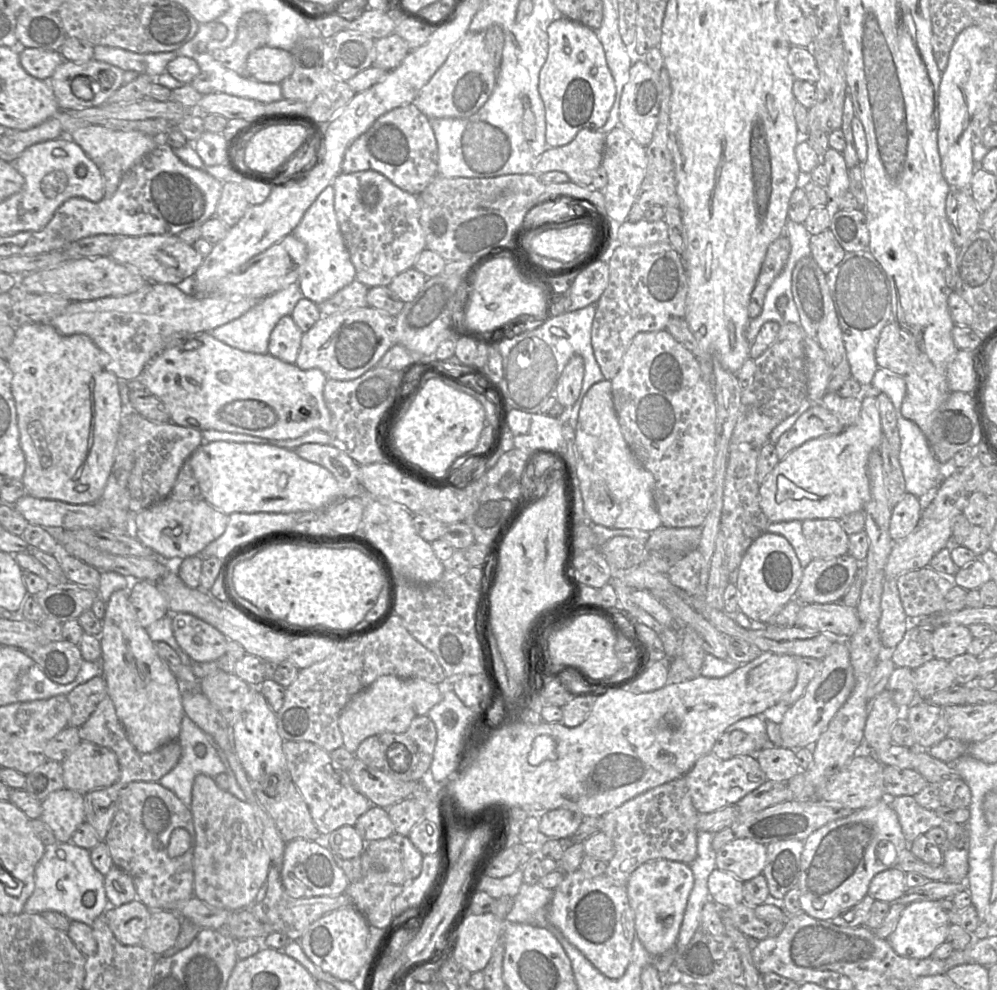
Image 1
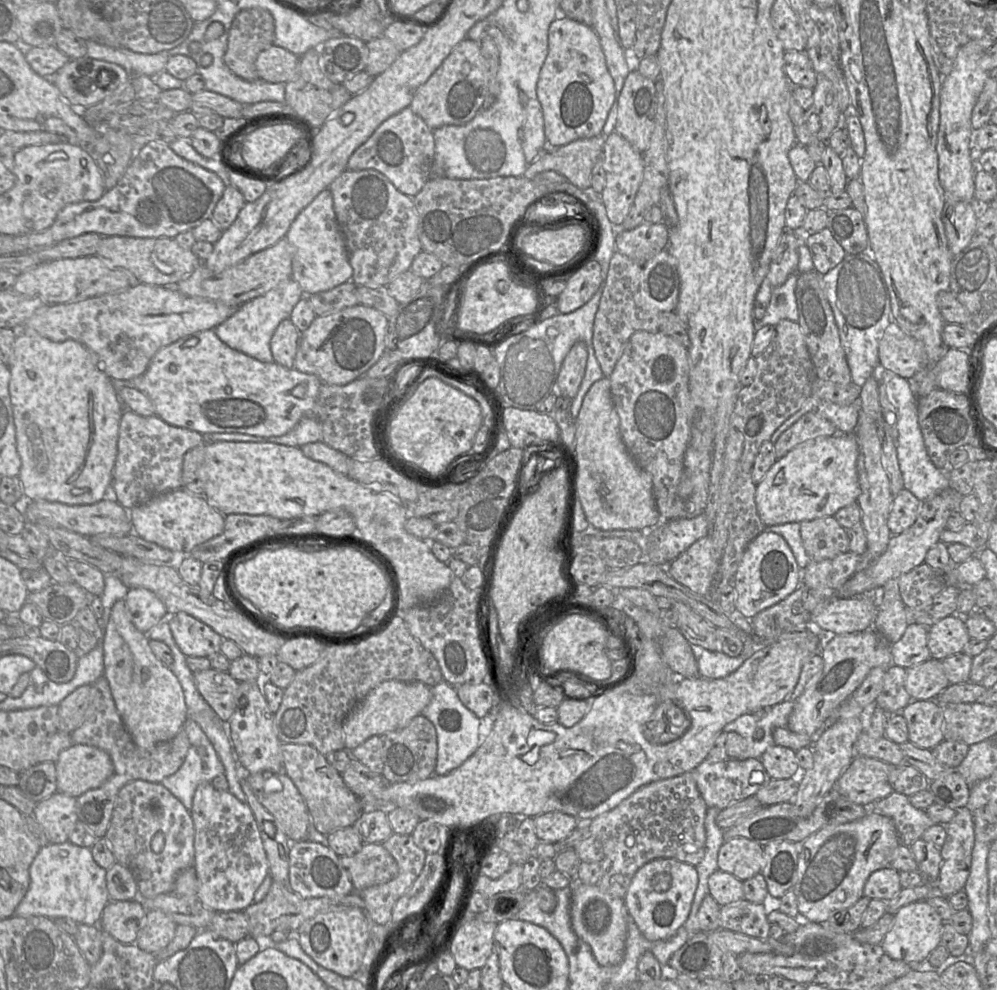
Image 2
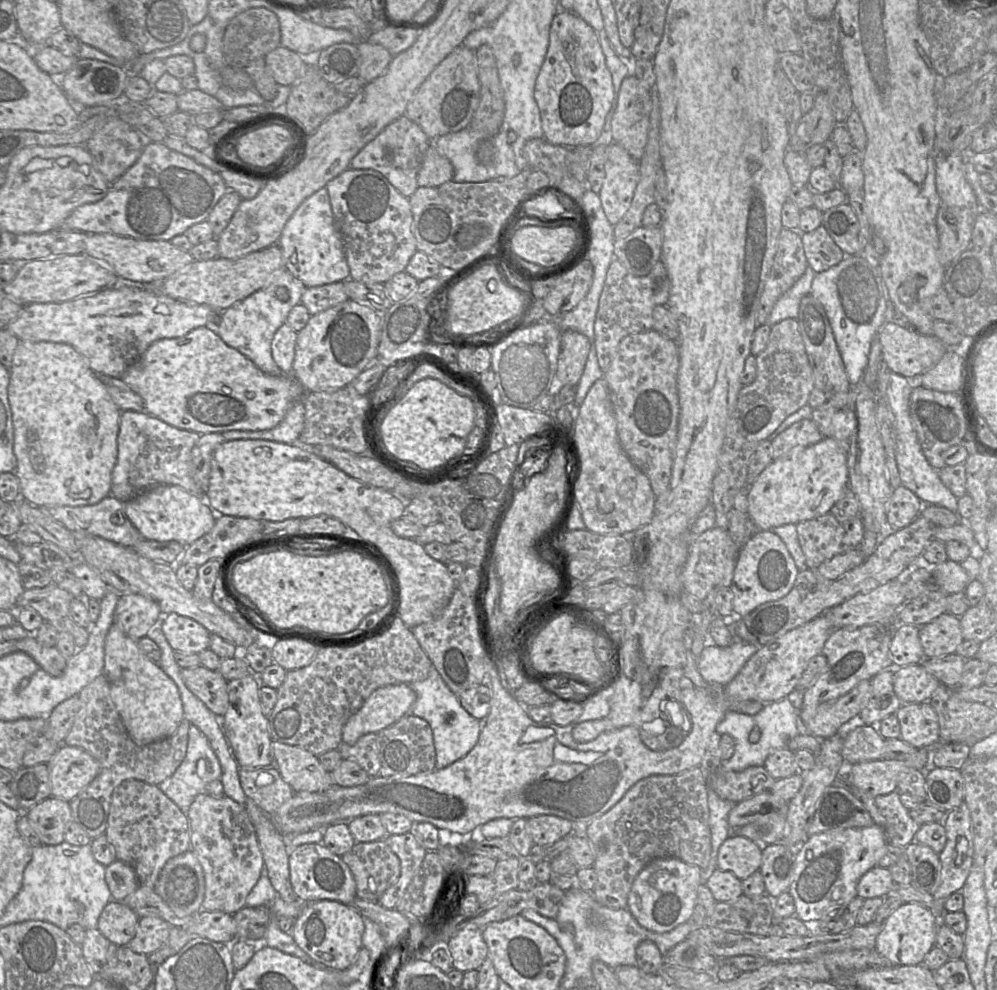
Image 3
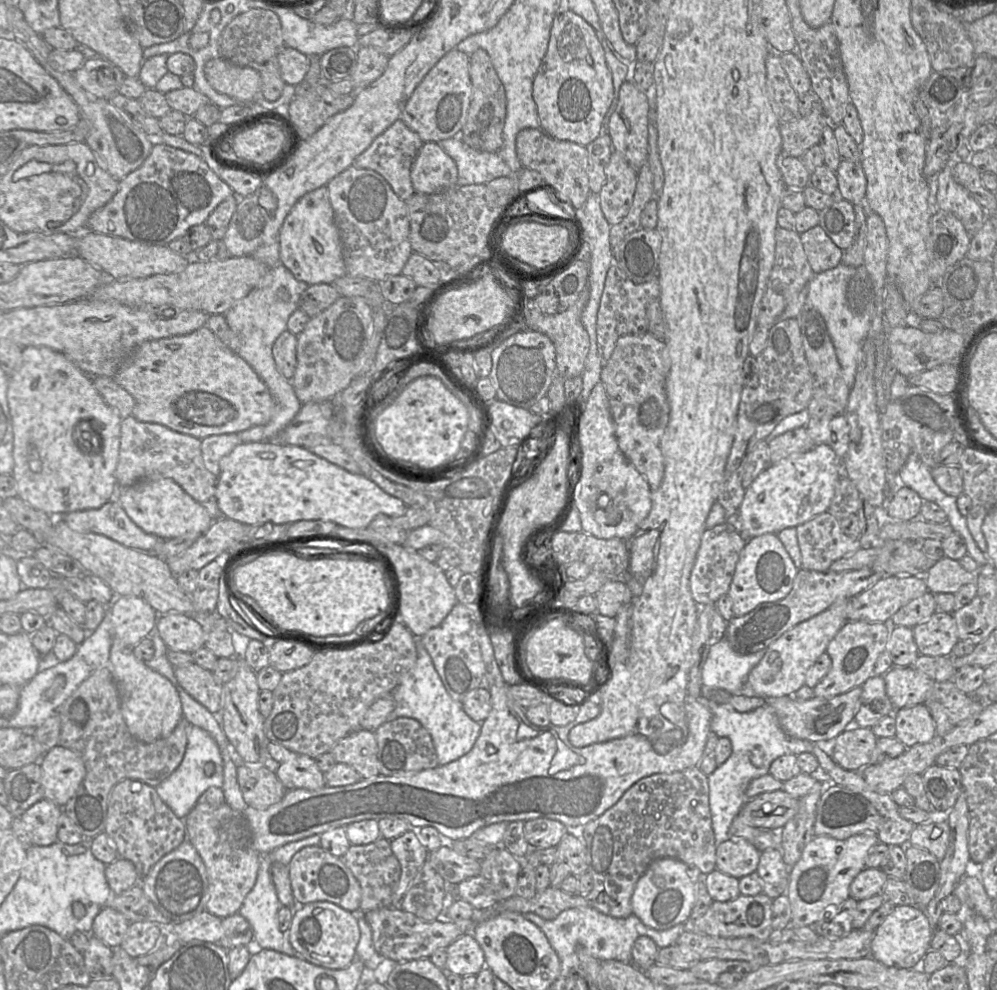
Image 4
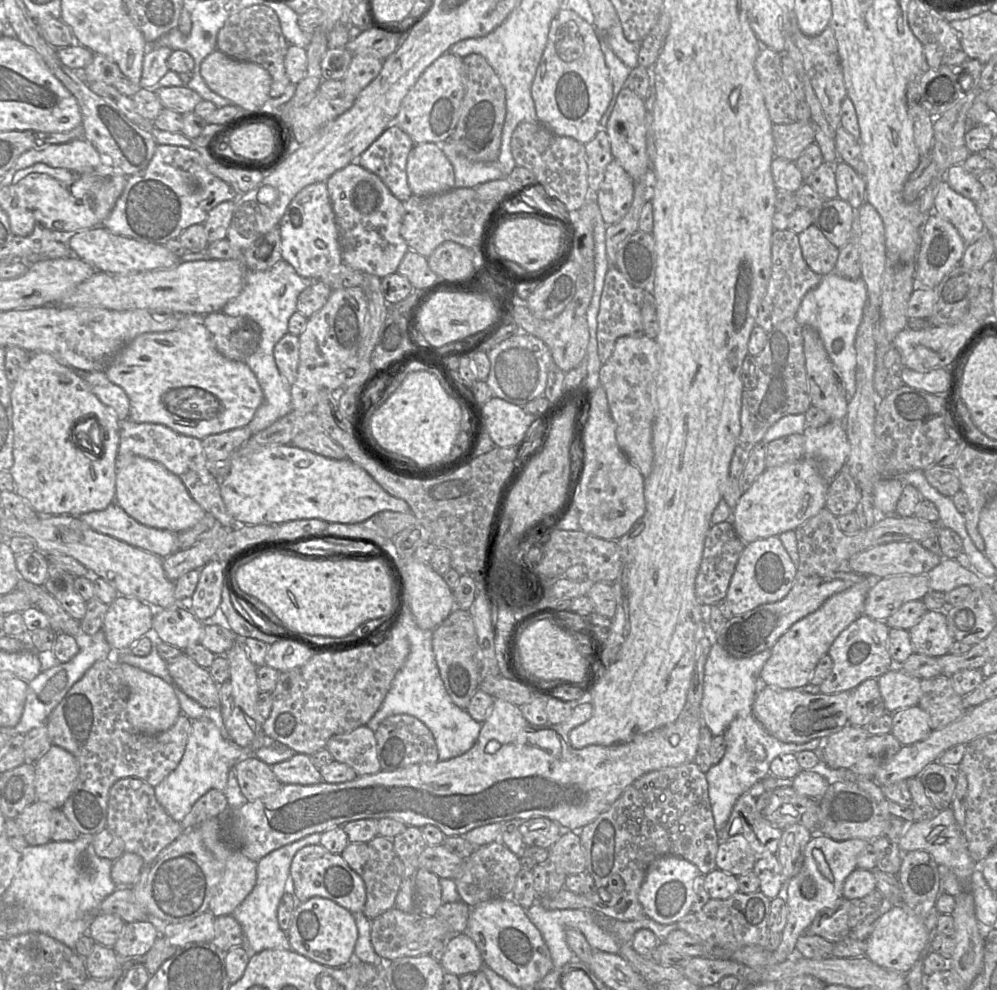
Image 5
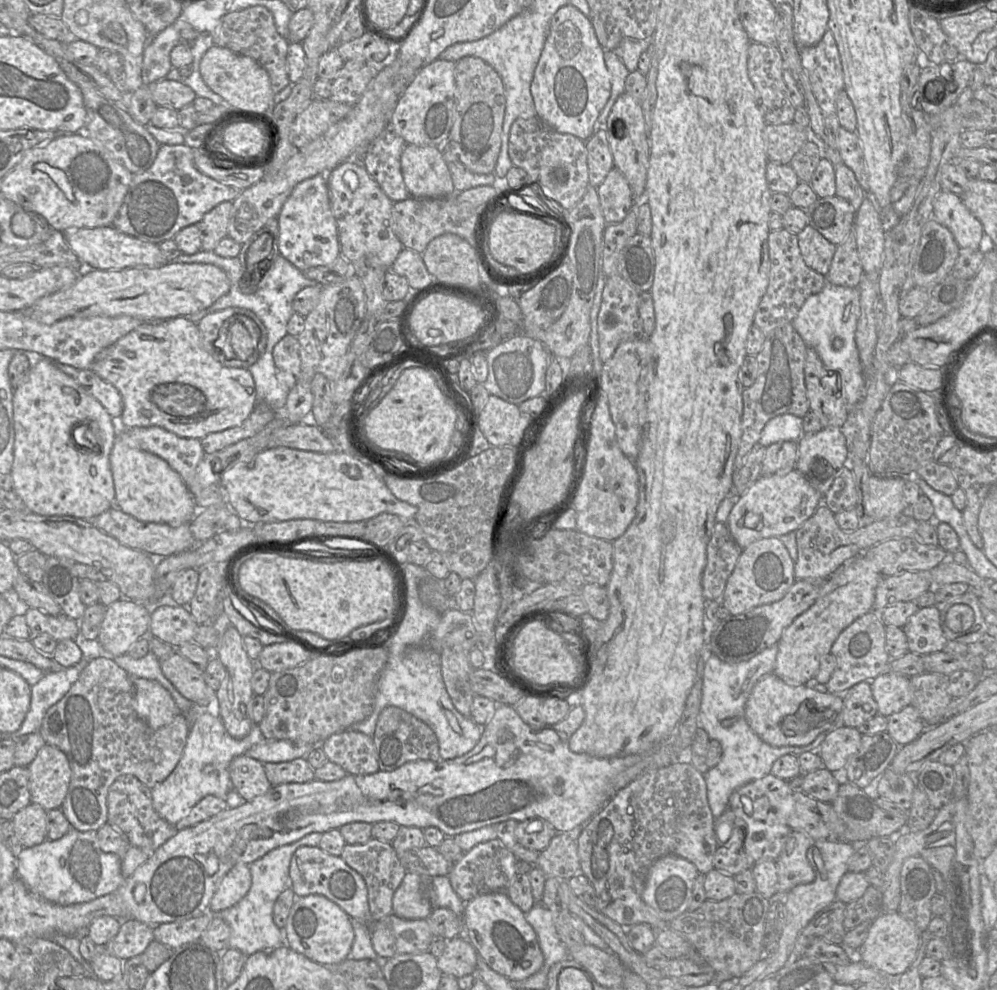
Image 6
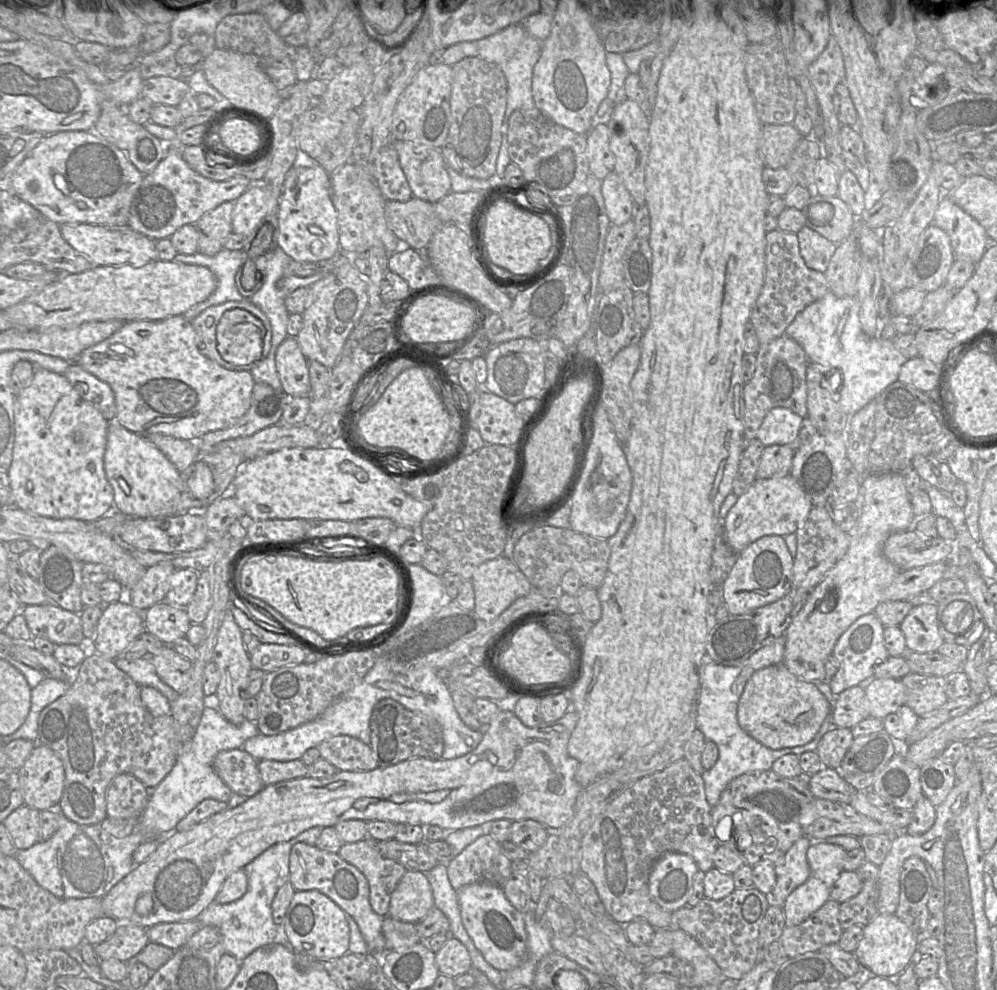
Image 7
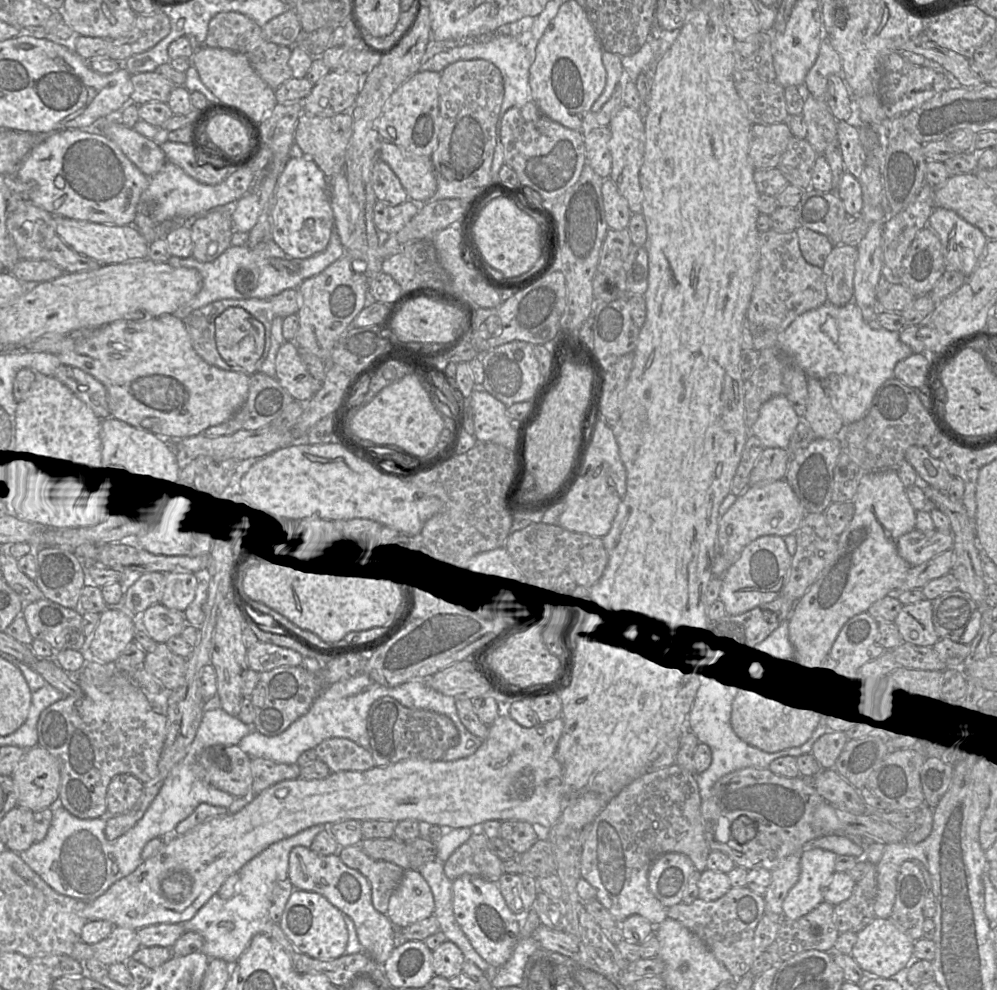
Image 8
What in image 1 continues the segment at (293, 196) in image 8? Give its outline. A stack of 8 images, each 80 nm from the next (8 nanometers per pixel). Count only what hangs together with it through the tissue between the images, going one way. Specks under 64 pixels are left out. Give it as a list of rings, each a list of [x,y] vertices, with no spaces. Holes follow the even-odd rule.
[[[332,184],[327,186],[308,208],[293,234],[307,247],[307,259],[298,279],[303,297],[312,300],[315,304],[320,304],[355,280],[355,267],[350,259],[334,209],[334,188]]]

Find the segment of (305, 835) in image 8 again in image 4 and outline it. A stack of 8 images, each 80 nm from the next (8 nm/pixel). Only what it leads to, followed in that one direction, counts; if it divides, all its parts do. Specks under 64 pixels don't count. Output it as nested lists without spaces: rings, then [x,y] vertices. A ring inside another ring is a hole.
[[[315,834],[301,840],[292,841],[275,850],[261,855],[260,866],[256,882],[252,890],[246,895],[239,914],[243,916],[251,925],[254,933],[254,941],[264,949],[272,949],[289,956],[303,958],[291,945],[288,939],[288,932],[284,933],[279,929],[278,911],[282,906],[277,897],[277,892],[271,877],[271,866],[273,863],[281,863],[289,866],[292,857],[303,847],[319,845],[320,835]]]

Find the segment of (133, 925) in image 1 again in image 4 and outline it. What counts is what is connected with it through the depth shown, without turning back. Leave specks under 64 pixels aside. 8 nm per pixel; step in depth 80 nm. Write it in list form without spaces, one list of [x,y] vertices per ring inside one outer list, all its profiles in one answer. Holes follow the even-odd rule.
[[[106,905],[95,917],[90,934],[116,948],[120,947],[129,925],[130,921],[122,913]]]

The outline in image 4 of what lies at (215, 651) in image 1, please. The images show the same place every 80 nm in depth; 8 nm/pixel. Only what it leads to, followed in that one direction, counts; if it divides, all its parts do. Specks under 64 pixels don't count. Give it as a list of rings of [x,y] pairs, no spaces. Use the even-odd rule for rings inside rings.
[[[180,613],[158,615],[156,633],[168,649],[189,654],[204,647],[207,635],[198,621]]]

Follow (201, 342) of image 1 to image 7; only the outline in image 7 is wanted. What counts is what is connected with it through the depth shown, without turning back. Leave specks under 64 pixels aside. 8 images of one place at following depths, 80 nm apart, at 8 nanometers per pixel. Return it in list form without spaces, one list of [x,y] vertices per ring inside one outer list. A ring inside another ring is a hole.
[[[183,315],[158,321],[129,321],[107,339],[83,350],[75,363],[109,384],[115,394],[115,421],[138,433],[161,433],[178,439],[200,438],[209,431],[227,428],[249,409],[255,384],[250,371],[230,370],[203,355],[196,345],[191,321]]]

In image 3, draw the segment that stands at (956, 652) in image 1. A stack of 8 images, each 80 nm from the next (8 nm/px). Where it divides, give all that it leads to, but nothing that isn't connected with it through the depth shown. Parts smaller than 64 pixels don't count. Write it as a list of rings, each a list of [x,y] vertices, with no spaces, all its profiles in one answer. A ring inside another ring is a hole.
[[[944,613],[919,627],[919,638],[925,658],[939,658],[956,653],[964,641],[960,617]]]

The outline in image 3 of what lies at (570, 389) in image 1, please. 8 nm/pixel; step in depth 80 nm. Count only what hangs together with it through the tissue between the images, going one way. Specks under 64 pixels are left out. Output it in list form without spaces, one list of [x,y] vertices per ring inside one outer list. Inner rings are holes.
[[[573,330],[562,332],[557,367],[557,382],[560,386],[578,385],[589,352],[590,343],[585,335]]]

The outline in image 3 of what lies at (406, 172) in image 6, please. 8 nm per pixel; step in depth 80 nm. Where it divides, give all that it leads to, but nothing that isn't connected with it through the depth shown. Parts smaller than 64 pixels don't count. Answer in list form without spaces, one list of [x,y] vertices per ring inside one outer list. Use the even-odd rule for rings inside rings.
[[[433,141],[427,150],[417,174],[419,187],[436,187],[453,180],[454,167],[446,157],[439,154]]]

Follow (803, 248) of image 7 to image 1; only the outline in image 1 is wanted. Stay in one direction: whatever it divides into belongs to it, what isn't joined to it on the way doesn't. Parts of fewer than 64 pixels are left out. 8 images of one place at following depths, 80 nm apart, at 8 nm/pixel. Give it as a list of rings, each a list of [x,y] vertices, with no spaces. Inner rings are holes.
[[[829,228],[810,237],[810,249],[811,256],[825,274],[840,263],[846,253]]]

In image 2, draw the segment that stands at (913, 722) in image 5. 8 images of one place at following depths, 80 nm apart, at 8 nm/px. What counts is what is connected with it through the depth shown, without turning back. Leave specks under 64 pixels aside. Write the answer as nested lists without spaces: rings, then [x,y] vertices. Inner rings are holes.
[[[912,700],[901,711],[908,727],[908,741],[932,750],[944,740],[943,715],[936,700]]]

